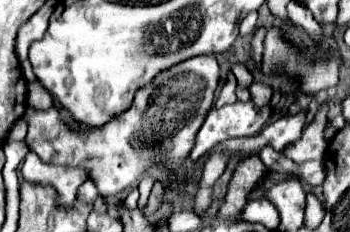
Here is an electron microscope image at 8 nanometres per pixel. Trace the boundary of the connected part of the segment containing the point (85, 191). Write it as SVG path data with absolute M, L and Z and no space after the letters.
M84 181L84 185L78 187L78 195L76 197L80 197L84 203L86 201L94 203L94 199L96 199L96 187L94 187L94 183L92 181Z

